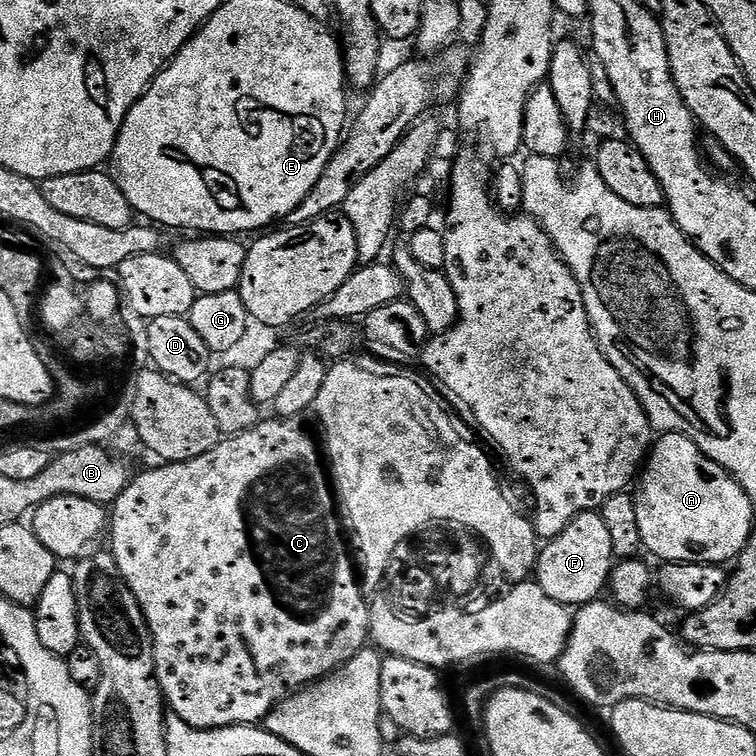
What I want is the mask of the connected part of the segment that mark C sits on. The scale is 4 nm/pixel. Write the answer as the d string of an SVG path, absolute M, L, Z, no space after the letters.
M261 419L260 423L254 425L250 430L246 430L237 436L221 439L220 443L214 446L214 450L202 454L202 458L190 458L186 462L174 462L173 464L164 462L156 466L160 468L152 468L149 472L137 471L133 475L132 481L126 486L126 490L122 490L122 494L118 494L116 501L110 505L110 536L112 532L110 551L114 562L118 562L118 570L126 582L126 586L130 586L130 590L134 594L134 598L138 602L142 614L146 618L146 626L152 635L152 641L154 642L154 662L156 663L156 680L160 683L160 693L163 694L171 715L182 718L182 722L186 722L192 728L236 728L239 724L247 724L249 726L259 725L268 717L270 710L276 704L285 700L293 692L307 685L314 684L318 680L323 680L326 676L331 676L334 669L341 668L343 664L350 662L350 658L354 658L354 654L362 651L370 640L368 634L369 601L366 599L366 596L364 600L363 594L360 593L360 584L356 581L356 572L353 569L353 558L344 560L344 548L340 548L340 540L336 540L336 520L332 520L332 508L335 504L328 504L328 495L334 491L334 488L330 483L330 476L326 471L326 464L322 459L321 449L318 447L318 444L318 449L316 449L315 442L308 437L308 432L300 425L301 421L299 419L271 419Z

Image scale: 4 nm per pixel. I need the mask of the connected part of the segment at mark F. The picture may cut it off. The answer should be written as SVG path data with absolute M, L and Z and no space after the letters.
M599 511L583 512L574 518L574 522L570 522L570 526L566 526L566 530L562 530L562 534L539 549L534 580L542 586L542 590L546 590L548 597L554 598L554 602L579 606L601 599L608 587L613 567L610 530L606 530L606 522L602 522Z

